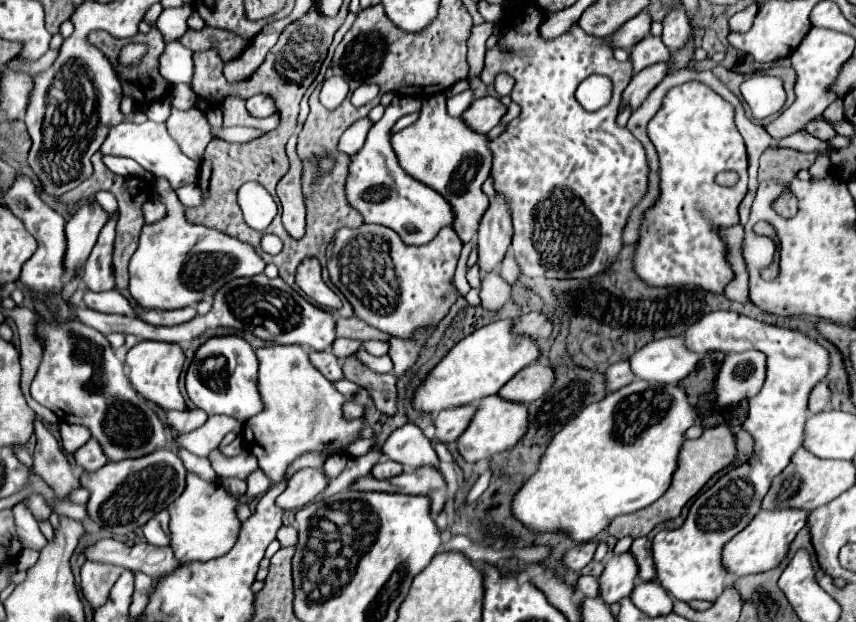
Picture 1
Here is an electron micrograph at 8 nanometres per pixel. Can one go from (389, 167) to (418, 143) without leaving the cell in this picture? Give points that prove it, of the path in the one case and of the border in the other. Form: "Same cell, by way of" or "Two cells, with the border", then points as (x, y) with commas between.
Two cells, with the border (393, 132), (391, 144), (395, 154), (397, 154), (401, 168), (404, 168), (405, 172), (413, 176), (415, 180), (429, 186)

